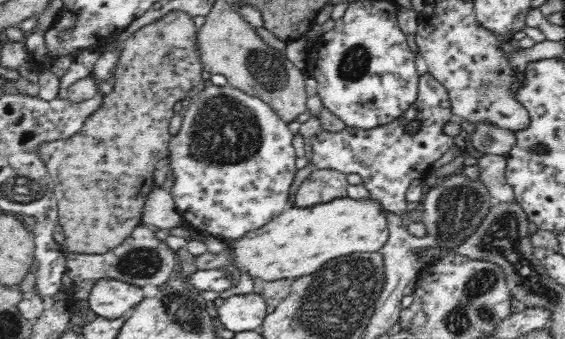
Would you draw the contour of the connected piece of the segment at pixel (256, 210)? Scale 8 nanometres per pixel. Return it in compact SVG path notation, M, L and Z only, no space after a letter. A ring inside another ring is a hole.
M212 84L206 86L191 101L191 105L180 111L183 116L181 127L179 133L170 138L169 153L167 155L170 170L174 176L174 186L171 188L171 194L175 201L176 209L181 213L184 224L192 231L199 234L225 237L229 241L240 239L245 236L245 233L260 229L290 207L290 202L288 201L290 187L294 181L294 175L298 171L296 168L296 149L292 146L292 139L296 135L288 129L288 122L278 117L278 114L265 101L230 85L215 86Z

